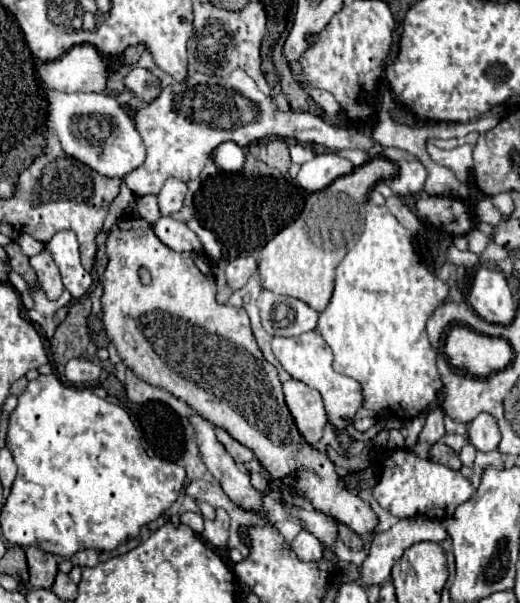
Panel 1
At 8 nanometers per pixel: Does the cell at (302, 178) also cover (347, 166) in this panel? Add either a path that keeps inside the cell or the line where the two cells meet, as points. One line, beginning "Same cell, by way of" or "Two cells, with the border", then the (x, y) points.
Same cell, by way of (322, 165)

